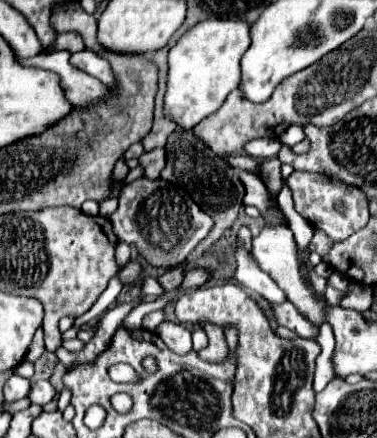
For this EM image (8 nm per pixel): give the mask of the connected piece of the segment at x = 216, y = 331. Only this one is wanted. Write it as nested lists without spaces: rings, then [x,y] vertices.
[[[205,324],[201,328],[209,336],[209,346],[199,352],[199,358],[207,360],[207,362],[213,362],[213,364],[225,362],[227,356],[229,356],[229,348],[227,348],[227,340],[225,340],[225,334],[221,332],[221,328],[209,326],[209,324]]]

